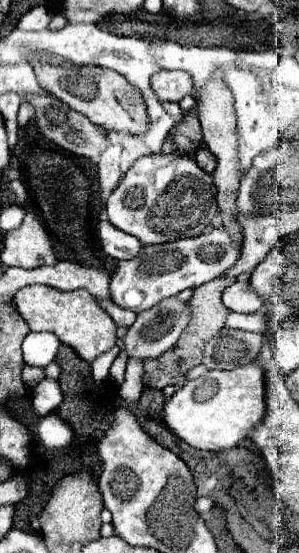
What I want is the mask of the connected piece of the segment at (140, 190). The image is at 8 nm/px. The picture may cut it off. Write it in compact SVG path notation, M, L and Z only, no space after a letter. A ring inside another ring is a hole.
M148 154L134 162L134 166L124 174L118 188L108 196L106 200L106 212L110 216L110 222L118 226L122 232L132 234L140 240L142 246L146 244L162 244L172 242L178 238L188 238L202 234L206 226L212 222L212 218L218 214L216 206L216 186L208 172L204 172L196 160L188 154Z

